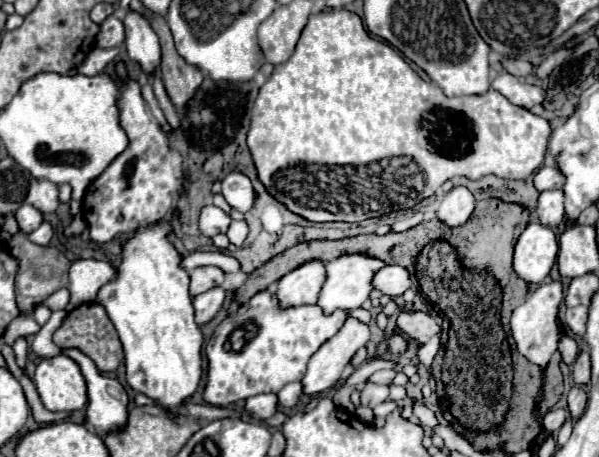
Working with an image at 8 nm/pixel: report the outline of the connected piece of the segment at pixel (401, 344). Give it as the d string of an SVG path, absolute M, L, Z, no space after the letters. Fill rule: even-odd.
M391 332L387 334L387 350L391 352L391 356L399 356L407 350L407 338L401 332Z

